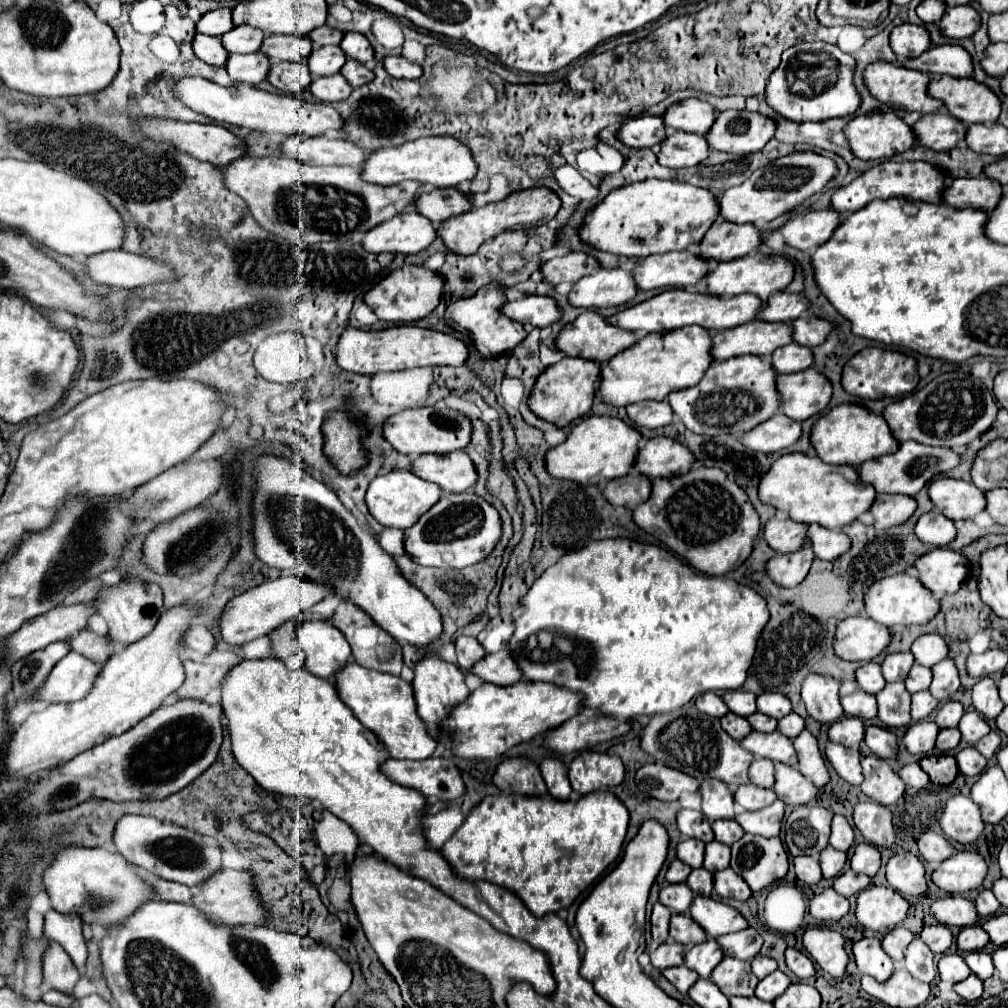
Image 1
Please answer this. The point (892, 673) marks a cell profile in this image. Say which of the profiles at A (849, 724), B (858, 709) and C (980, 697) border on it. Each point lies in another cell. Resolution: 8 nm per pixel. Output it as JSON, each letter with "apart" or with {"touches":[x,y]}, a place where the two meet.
{"A":"apart","B":"apart","C":"apart"}

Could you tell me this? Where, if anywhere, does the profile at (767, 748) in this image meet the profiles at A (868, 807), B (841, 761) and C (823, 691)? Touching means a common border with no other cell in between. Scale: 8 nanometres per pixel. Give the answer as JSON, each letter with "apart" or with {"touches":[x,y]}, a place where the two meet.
{"A":"apart","B":"apart","C":"apart"}

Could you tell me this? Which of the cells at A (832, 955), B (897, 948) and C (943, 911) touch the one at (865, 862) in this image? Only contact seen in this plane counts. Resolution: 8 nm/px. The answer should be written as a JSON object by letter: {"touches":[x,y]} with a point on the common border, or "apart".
{"A":"apart","B":"apart","C":"apart"}

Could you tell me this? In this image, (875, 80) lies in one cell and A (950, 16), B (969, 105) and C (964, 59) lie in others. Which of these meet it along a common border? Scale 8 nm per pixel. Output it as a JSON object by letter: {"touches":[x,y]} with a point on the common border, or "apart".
{"A":"apart","B":{"touches":[930,95]},"C":{"touches":[915,69]}}

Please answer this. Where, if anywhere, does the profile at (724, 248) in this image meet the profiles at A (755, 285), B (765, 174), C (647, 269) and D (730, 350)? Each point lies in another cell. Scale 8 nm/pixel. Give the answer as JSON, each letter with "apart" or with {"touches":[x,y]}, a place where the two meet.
{"A":{"touches":[735,258]},"B":{"touches":[733,222]},"C":{"touches":[701,259]},"D":"apart"}

